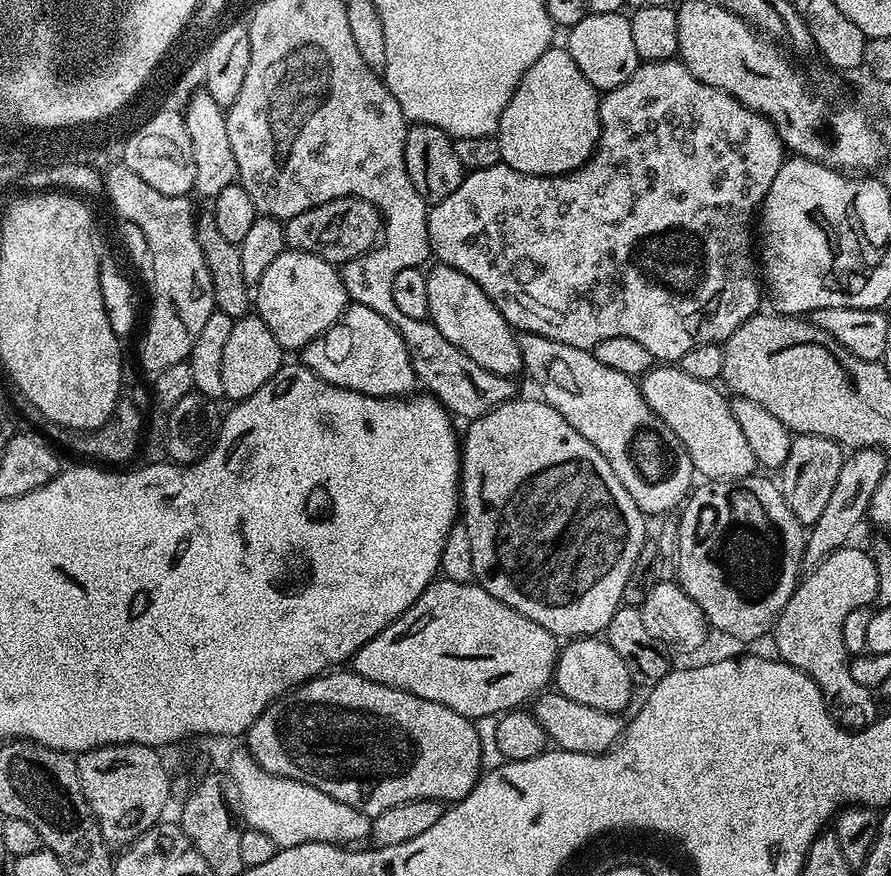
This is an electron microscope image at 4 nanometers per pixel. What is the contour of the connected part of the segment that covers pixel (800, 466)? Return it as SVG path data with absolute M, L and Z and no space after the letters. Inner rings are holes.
M798 434L793 437L790 454L780 469L780 485L784 500L800 524L811 526L821 517L844 465L845 455L843 447L836 440L825 436Z

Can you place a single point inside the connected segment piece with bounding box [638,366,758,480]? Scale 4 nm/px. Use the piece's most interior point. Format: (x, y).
(700, 416)

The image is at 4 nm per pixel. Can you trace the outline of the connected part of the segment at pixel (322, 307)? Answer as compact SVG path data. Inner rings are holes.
M286 250L278 254L254 286L255 315L270 326L270 334L278 338L285 350L303 350L340 319L349 303L337 265L305 252Z

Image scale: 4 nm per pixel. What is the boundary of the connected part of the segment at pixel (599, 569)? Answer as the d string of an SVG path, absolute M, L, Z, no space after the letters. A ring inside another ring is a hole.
M513 398L504 404L499 404L494 410L482 414L477 420L467 425L468 433L462 436L462 451L460 453L460 495L462 497L462 522L466 526L466 534L470 534L470 551L474 557L474 580L481 588L498 602L518 610L530 622L538 622L547 632L557 638L592 638L603 633L608 627L610 618L622 607L626 578L630 578L630 570L634 570L634 562L642 550L646 539L644 533L645 513L626 494L626 486L618 482L618 474L610 470L610 462L602 458L602 454L558 410L545 404L543 399L520 400Z

